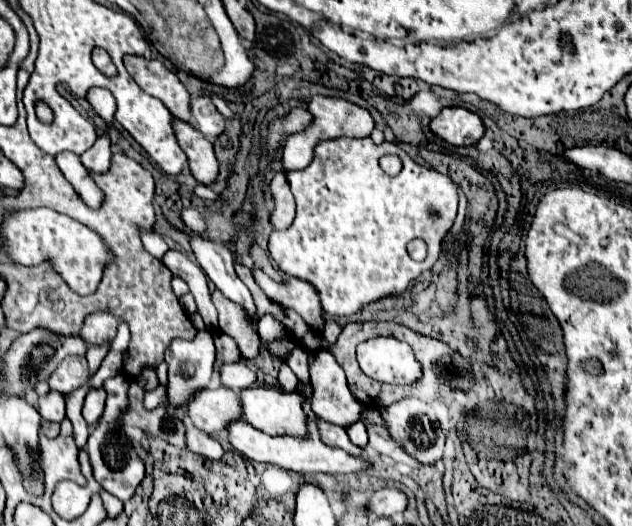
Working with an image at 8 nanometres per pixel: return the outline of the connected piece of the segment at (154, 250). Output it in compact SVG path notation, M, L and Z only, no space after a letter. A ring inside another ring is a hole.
M141 231L141 241L143 241L143 247L157 259L161 259L163 253L169 249L167 243L163 241L163 237L155 231Z

